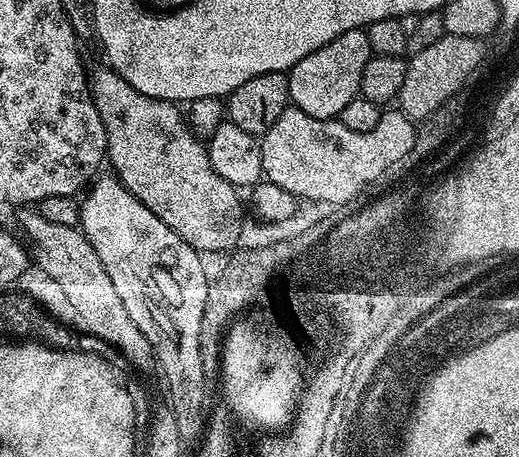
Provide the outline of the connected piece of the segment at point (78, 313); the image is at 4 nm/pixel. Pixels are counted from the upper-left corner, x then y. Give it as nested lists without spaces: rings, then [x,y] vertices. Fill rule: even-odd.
[[[24,208],[17,214],[20,214],[16,218],[17,224],[20,225],[19,233],[26,239],[35,265],[40,266],[41,270],[58,284],[63,301],[68,302],[69,310],[85,331],[92,327],[88,316],[90,310],[86,308],[121,306],[122,299],[118,297],[118,292],[114,292],[114,283],[110,281],[110,276],[106,276],[102,260],[98,260],[98,252],[94,252],[83,230],[66,224],[50,224],[50,220],[46,220],[36,208]],[[82,298],[86,304],[84,310],[80,306]]]

